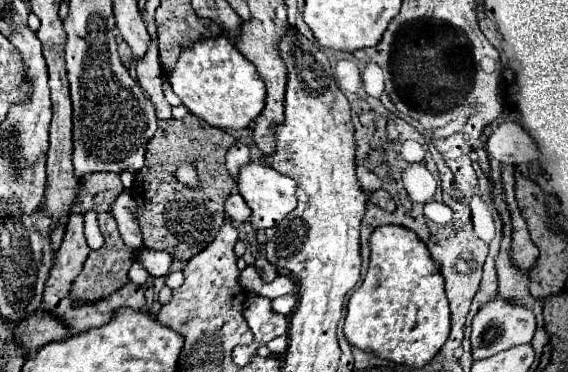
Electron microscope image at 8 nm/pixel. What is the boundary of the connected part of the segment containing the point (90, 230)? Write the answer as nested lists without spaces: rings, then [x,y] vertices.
[[[89,211],[85,213],[85,237],[91,249],[99,249],[101,247],[101,233],[97,227],[97,213]]]

